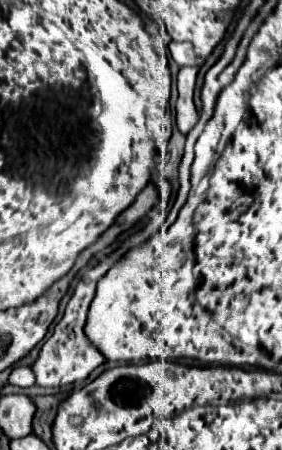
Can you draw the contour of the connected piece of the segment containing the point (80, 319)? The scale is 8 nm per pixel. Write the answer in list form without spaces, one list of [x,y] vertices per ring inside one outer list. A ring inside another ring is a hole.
[[[145,226],[145,228],[141,230],[141,236],[131,236],[131,238],[127,240],[127,244],[123,244],[121,248],[117,248],[115,252],[111,252],[109,256],[105,256],[103,260],[99,260],[99,262],[95,264],[95,268],[85,270],[85,274],[83,274],[81,280],[77,282],[75,292],[73,292],[73,296],[71,296],[71,300],[69,300],[69,304],[67,304],[67,308],[65,308],[65,316],[63,316],[61,322],[55,326],[53,336],[43,344],[41,352],[39,352],[39,358],[37,358],[35,364],[31,366],[33,372],[35,372],[35,376],[37,376],[37,384],[39,384],[39,386],[65,386],[65,384],[73,384],[73,382],[79,382],[79,380],[83,382],[99,364],[103,364],[105,358],[101,356],[99,350],[95,350],[95,348],[87,342],[87,338],[85,338],[85,334],[83,334],[87,310],[89,310],[89,304],[91,304],[93,294],[95,294],[95,284],[97,284],[97,280],[113,266],[113,262],[117,262],[117,260],[121,258],[121,254],[123,254],[129,246],[147,240],[149,234],[151,234],[151,230]]]

